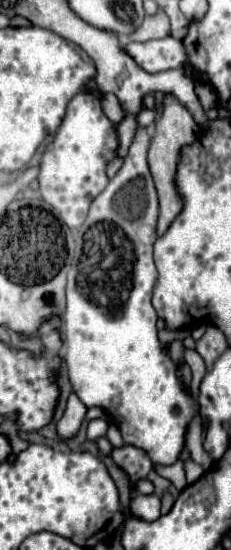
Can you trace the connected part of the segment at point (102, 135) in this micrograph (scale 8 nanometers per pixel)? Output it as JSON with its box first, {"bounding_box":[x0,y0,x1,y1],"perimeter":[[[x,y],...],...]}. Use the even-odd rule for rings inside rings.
{"bounding_box":[39,91,118,227],"perimeter":[[[81,91],[69,101],[65,119],[39,163],[41,197],[59,211],[69,227],[79,227],[83,223],[93,199],[107,187],[109,179],[105,167],[118,148],[116,127],[103,113],[100,99],[100,94]]]}

